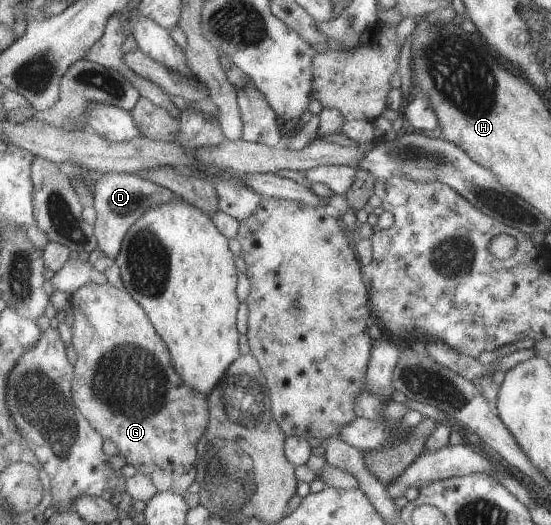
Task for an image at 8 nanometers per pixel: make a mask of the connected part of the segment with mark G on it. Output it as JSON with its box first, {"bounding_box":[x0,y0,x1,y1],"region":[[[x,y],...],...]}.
{"bounding_box":[71,282,211,495],"region":[[[91,282],[75,290],[71,296],[71,308],[74,316],[72,334],[74,350],[78,356],[73,380],[74,404],[77,404],[80,412],[93,424],[95,429],[98,429],[99,433],[102,433],[104,438],[110,438],[116,444],[120,454],[126,458],[126,462],[132,464],[138,472],[149,476],[157,484],[160,491],[172,491],[179,495],[184,494],[198,480],[197,446],[202,436],[209,430],[209,422],[211,421],[210,406],[208,406],[209,397],[195,391],[185,383],[182,376],[178,376],[178,372],[176,372],[176,368],[172,364],[172,358],[170,358],[169,345],[156,332],[154,323],[151,318],[148,318],[148,313],[144,310],[144,307],[126,289],[116,288],[110,282],[105,285]]]}

